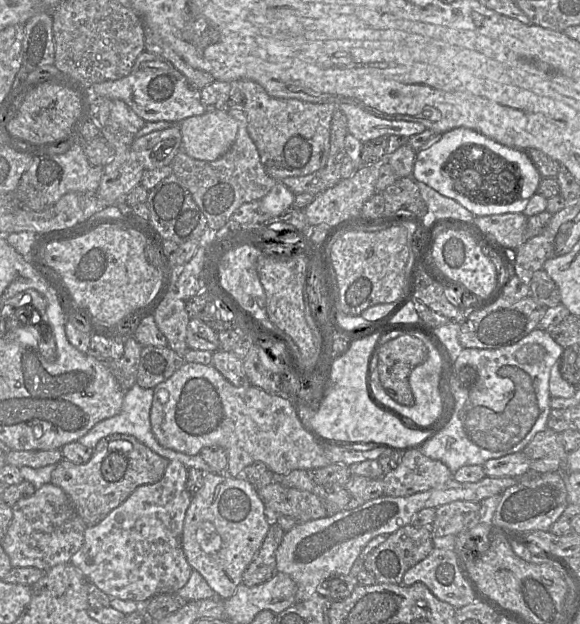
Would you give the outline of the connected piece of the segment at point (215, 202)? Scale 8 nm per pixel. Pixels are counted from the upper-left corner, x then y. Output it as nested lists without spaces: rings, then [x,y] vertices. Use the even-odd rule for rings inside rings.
[[[228,108],[228,113],[238,121],[239,128],[238,128],[238,133],[237,133],[237,137],[236,137],[235,142],[233,143],[231,148],[222,157],[220,157],[219,159],[214,160],[214,161],[202,161],[202,160],[194,159],[194,158],[188,156],[182,150],[182,141],[181,141],[180,150],[177,152],[173,161],[170,164],[171,167],[172,167],[173,174],[176,175],[186,185],[186,187],[190,191],[194,201],[198,205],[199,209],[201,210],[203,215],[206,217],[208,228],[213,229],[213,230],[220,230],[231,219],[233,213],[242,204],[247,203],[247,202],[251,202],[251,201],[255,201],[255,200],[260,201],[263,197],[265,197],[270,192],[270,190],[277,183],[277,180],[275,180],[270,175],[268,175],[268,173],[266,172],[263,164],[261,163],[258,149],[257,149],[255,143],[253,142],[252,138],[250,137],[250,135],[248,133],[248,129],[247,129],[248,121],[247,121],[247,117],[246,117],[246,114],[244,112],[244,109],[243,108]]]

